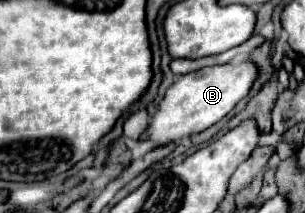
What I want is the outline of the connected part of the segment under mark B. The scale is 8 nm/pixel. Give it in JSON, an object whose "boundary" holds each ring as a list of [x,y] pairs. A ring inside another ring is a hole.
{"boundary":[[[243,60],[239,64],[207,66],[197,72],[185,74],[167,90],[147,130],[147,140],[153,140],[155,144],[167,144],[177,142],[183,136],[207,130],[209,126],[217,124],[223,116],[227,116],[237,106],[237,102],[249,94],[257,78],[259,66],[253,60]]]}

